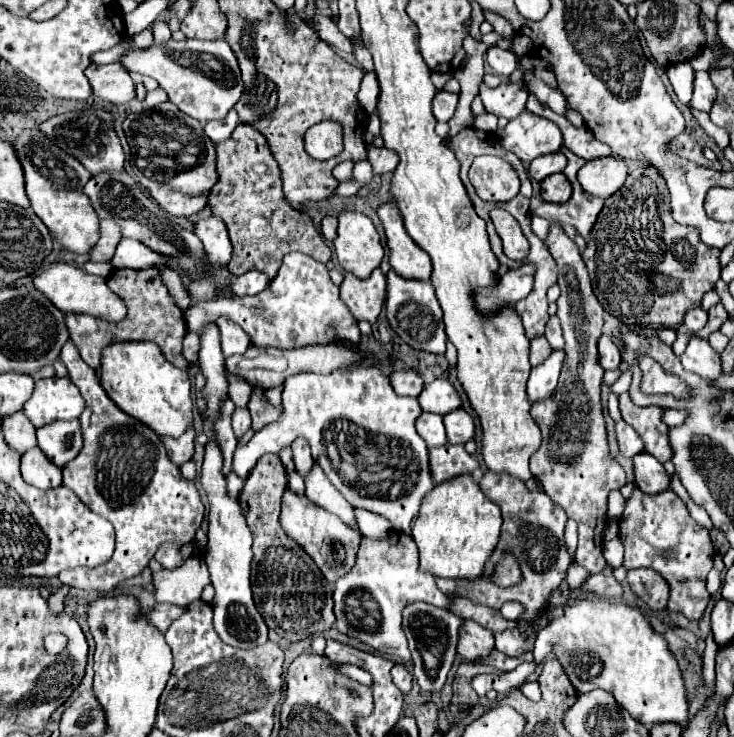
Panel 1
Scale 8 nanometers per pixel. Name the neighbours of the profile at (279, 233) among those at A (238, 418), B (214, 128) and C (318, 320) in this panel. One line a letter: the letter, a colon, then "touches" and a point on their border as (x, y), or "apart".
A: apart
B: touches (230, 136)
C: touches (299, 252)

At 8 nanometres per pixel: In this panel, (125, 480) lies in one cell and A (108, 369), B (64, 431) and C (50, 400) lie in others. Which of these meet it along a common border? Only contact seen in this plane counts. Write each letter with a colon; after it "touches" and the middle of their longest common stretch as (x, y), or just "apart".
A: touches (122, 410)
B: touches (81, 447)
C: touches (80, 393)

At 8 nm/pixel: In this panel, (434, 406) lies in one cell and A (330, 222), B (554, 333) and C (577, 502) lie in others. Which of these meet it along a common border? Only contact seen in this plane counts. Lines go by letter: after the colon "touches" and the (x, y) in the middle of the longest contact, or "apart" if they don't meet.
A: apart
B: apart
C: apart

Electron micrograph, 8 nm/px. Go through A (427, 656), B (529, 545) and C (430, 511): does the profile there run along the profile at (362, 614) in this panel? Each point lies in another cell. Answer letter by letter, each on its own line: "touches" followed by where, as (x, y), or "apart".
A: touches (402, 618)
B: touches (439, 588)
C: touches (418, 556)

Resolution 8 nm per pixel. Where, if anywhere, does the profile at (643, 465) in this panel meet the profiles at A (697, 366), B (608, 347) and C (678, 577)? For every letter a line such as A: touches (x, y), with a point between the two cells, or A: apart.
A: apart
B: apart
C: touches (650, 493)

